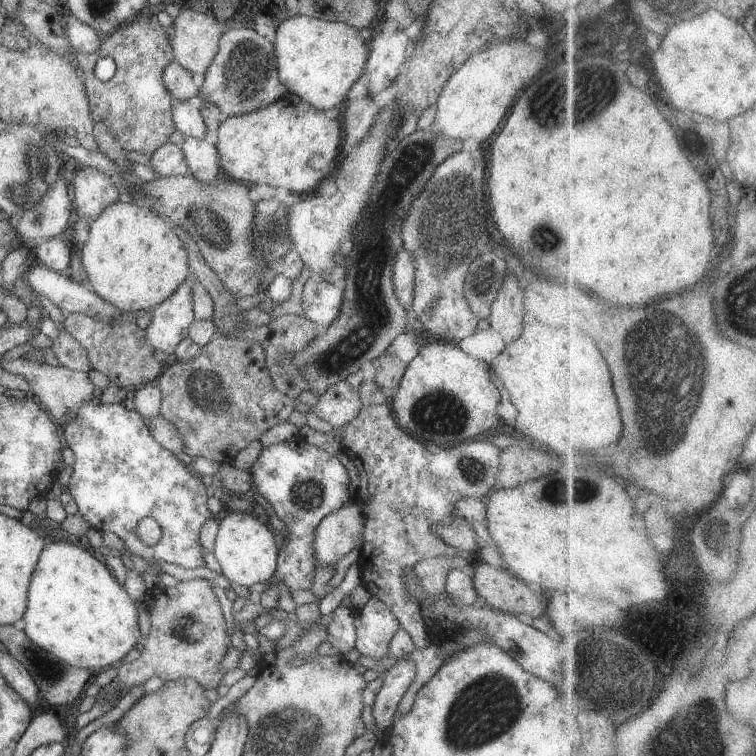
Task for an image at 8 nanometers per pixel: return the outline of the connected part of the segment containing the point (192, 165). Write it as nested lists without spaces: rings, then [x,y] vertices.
[[[186,137],[183,143],[183,153],[194,178],[206,184],[216,182],[218,170],[220,170],[215,146],[207,144],[203,140]]]

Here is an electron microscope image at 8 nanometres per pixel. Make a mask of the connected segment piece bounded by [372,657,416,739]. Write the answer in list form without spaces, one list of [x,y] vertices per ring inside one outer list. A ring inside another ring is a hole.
[[[402,657],[382,677],[382,688],[372,704],[372,715],[376,724],[373,732],[378,739],[388,736],[398,704],[416,678],[416,667],[410,658]]]

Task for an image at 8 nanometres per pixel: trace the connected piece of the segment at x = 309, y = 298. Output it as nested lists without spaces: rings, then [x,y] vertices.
[[[310,278],[302,296],[304,316],[316,324],[329,327],[340,312],[344,293],[334,283]]]

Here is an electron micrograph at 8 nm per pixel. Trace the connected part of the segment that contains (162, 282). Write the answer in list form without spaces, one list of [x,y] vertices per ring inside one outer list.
[[[134,201],[109,203],[98,220],[90,225],[88,240],[82,248],[82,266],[90,288],[102,300],[133,315],[140,310],[152,312],[158,304],[168,300],[191,274],[188,253],[176,227],[161,219],[152,209]]]

